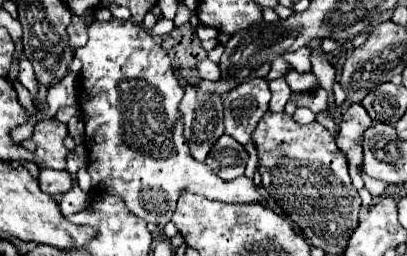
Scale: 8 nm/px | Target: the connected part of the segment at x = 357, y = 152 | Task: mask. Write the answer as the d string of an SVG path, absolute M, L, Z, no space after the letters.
M350 105L350 109L342 117L340 131L336 137L338 149L348 159L350 177L352 177L352 183L356 189L364 187L364 181L360 177L362 157L364 157L362 155L362 135L368 127L372 127L372 119L370 119L370 115L366 115L366 109L362 105Z

